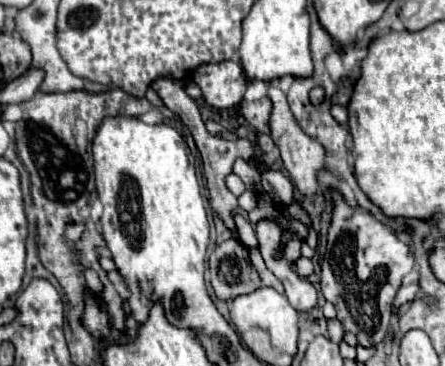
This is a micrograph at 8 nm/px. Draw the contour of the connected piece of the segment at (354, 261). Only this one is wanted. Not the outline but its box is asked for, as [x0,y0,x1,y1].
[321,191,415,347]

